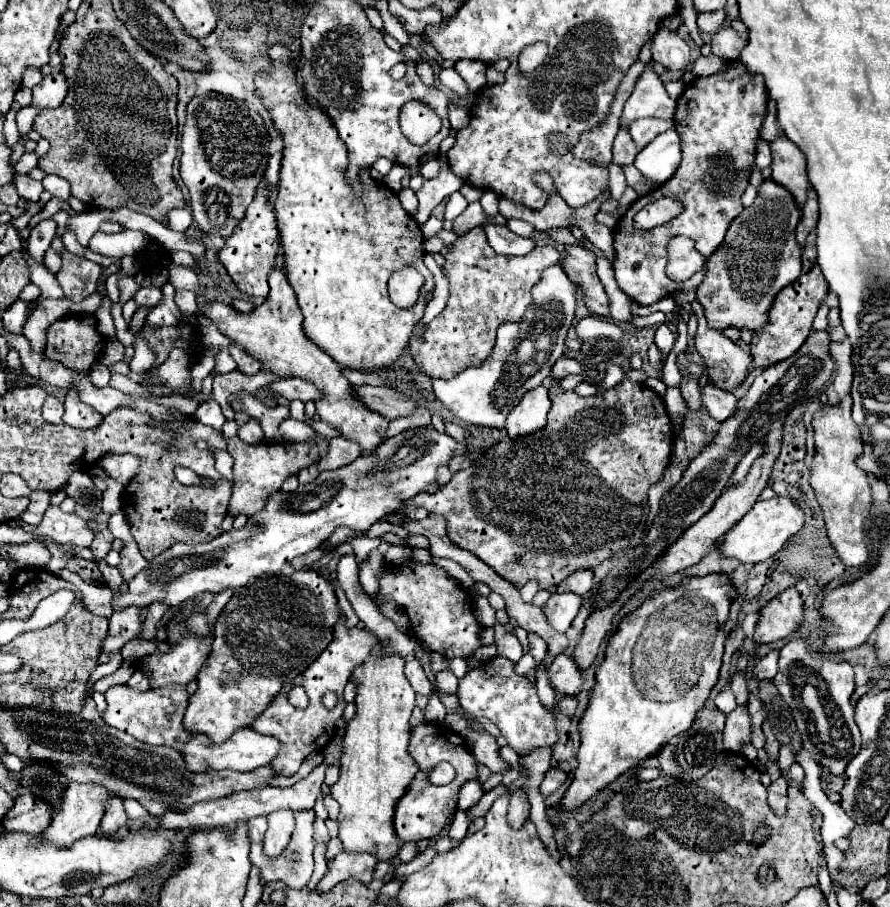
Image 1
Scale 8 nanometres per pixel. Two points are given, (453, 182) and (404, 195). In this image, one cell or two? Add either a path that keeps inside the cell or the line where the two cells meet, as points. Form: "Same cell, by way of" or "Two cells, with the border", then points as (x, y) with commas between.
Two cells, with the border (415, 217), (416, 212), (418, 212), (418, 206), (420, 206), (418, 198), (416, 198), (416, 189)

